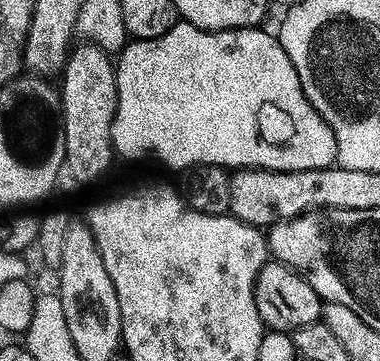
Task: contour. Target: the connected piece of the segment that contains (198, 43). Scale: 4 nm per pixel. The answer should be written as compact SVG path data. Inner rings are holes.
M184 21L172 23L171 28L159 39L136 39L128 42L118 52L115 63L115 80L117 81L117 101L119 108L115 110L115 120L111 126L111 146L114 154L123 159L152 159L163 167L172 167L175 173L189 167L200 165L217 165L228 169L258 169L260 171L304 171L305 169L321 169L330 167L336 162L337 145L333 133L327 123L315 112L307 102L297 71L293 69L293 61L285 53L274 34L263 31L258 26L241 27L235 30L203 31L193 24Z

